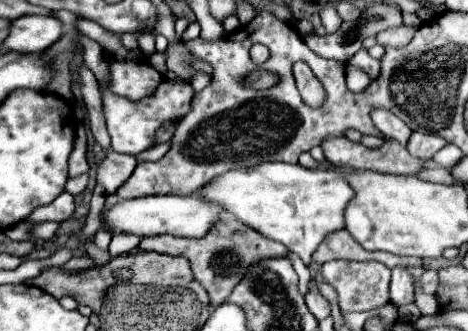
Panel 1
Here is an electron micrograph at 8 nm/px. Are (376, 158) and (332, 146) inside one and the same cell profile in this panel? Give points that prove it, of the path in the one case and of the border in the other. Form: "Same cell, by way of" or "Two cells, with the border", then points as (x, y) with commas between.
Same cell, by way of (352, 153)

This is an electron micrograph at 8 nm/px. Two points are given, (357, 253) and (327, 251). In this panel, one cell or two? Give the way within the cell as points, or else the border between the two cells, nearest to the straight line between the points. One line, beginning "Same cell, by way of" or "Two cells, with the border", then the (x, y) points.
Same cell, by way of (338, 253)

